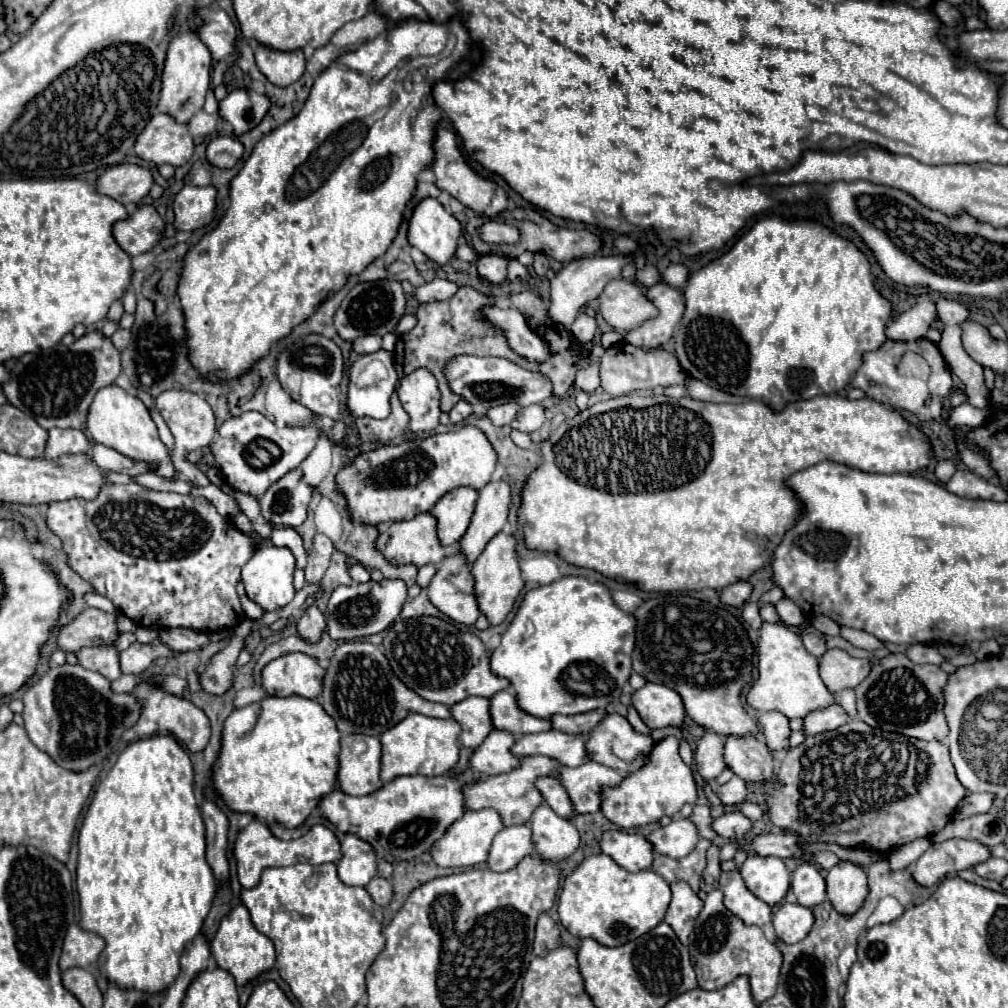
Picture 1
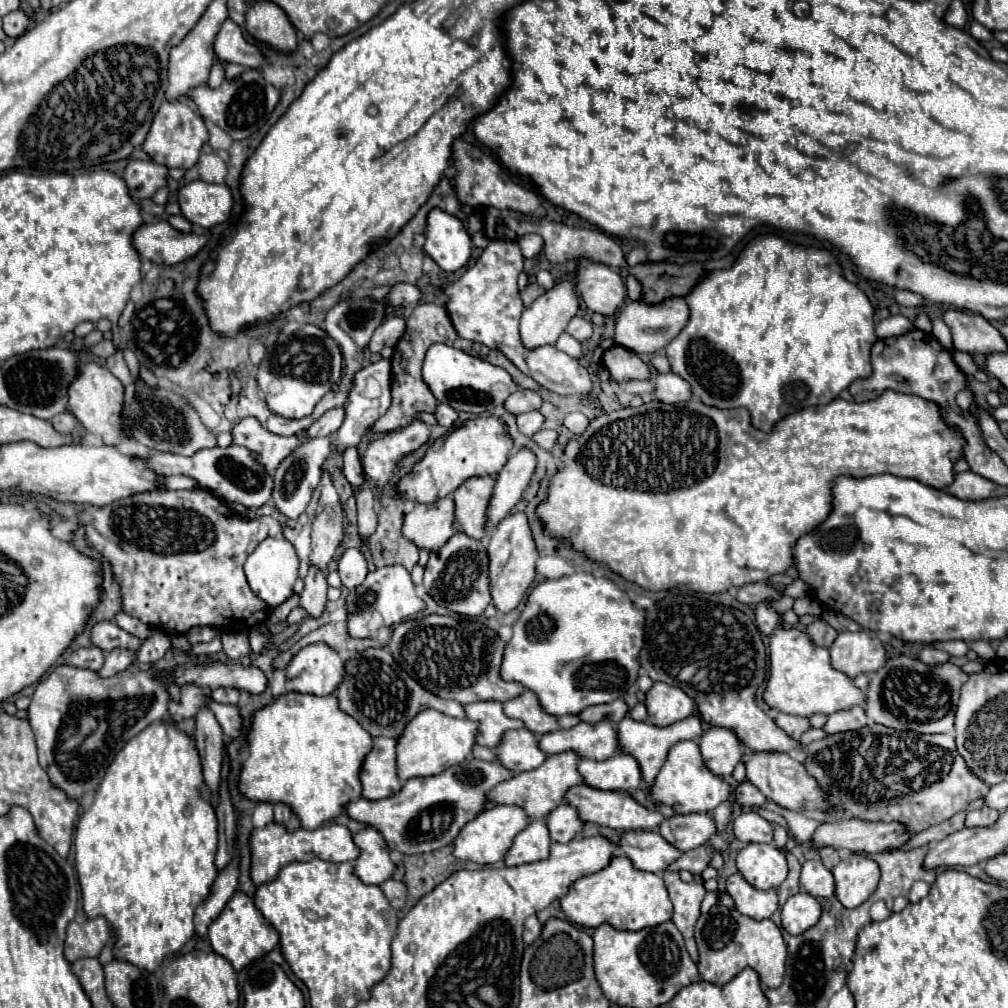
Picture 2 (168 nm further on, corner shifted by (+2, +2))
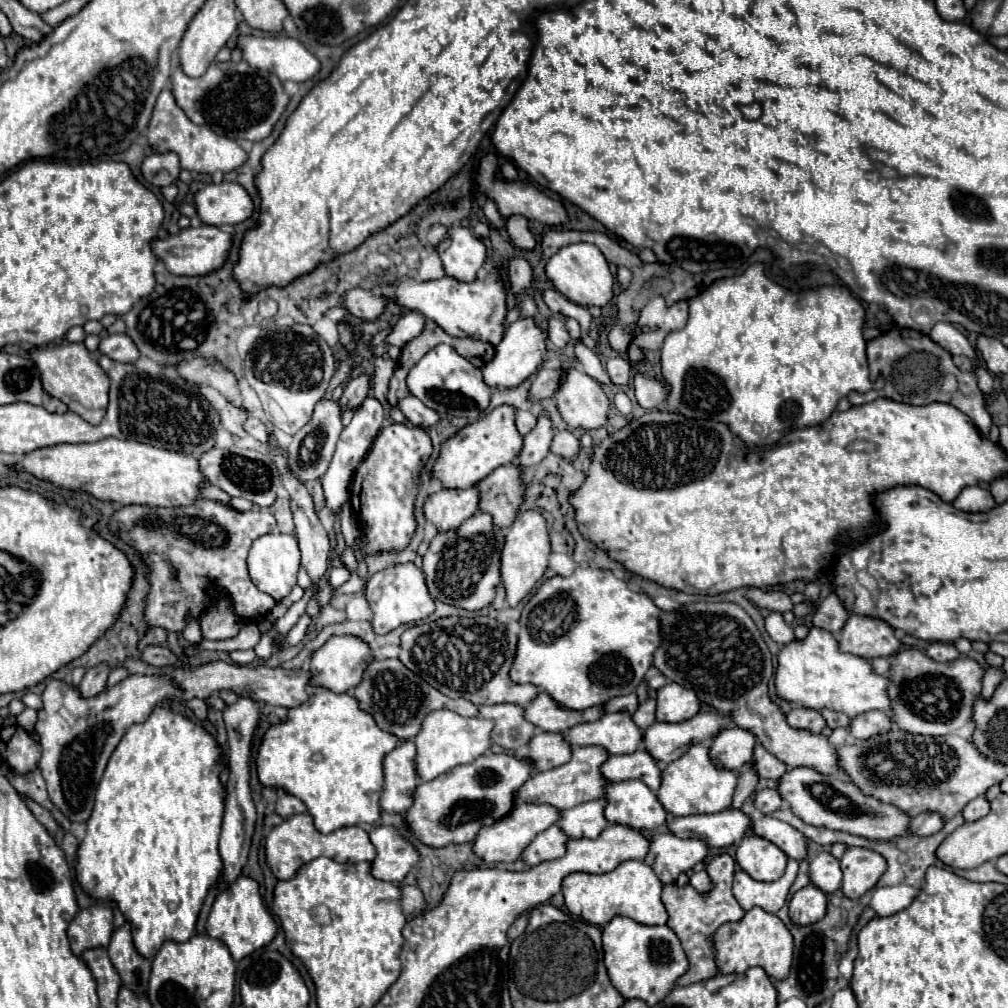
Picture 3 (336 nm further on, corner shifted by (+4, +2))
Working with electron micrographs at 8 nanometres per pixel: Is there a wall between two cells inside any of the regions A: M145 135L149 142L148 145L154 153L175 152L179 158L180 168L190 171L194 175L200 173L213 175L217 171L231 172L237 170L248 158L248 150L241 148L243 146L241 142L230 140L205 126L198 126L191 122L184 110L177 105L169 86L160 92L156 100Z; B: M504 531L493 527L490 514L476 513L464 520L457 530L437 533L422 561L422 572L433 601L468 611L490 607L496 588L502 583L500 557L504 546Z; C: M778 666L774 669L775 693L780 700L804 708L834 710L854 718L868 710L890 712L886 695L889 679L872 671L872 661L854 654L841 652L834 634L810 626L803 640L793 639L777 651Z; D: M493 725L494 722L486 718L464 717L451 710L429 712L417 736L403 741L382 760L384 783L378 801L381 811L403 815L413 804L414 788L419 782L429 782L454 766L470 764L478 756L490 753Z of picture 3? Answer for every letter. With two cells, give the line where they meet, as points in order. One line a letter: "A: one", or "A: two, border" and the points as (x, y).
A: one
B: one
C: one
D: two, border (414, 739), (413, 743), (416, 751), (413, 762), (419, 781)

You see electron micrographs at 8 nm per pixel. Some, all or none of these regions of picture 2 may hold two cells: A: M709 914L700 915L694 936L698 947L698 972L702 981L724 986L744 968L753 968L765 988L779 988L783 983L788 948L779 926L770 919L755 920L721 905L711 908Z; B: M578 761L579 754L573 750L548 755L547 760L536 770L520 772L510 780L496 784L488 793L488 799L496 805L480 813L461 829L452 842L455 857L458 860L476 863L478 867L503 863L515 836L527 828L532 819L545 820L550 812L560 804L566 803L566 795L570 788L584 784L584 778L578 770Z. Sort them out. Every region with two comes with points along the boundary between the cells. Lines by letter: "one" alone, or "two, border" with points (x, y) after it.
A: one
B: two, border (496, 805), (499, 803), (518, 805), (532, 818)

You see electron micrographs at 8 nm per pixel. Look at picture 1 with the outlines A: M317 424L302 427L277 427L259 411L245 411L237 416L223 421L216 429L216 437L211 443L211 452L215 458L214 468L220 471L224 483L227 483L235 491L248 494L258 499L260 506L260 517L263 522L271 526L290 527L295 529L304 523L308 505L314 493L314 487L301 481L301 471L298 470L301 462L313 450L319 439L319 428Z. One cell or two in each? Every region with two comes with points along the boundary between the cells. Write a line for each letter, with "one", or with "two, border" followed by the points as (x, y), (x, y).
A: two, border (297, 469), (287, 471), (259, 499)

